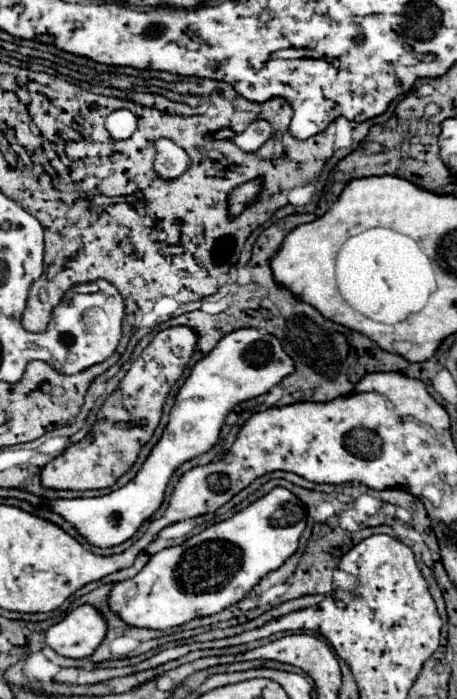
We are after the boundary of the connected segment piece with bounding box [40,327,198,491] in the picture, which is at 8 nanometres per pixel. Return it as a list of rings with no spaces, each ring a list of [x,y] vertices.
[[[170,327],[160,331],[132,363],[130,371],[120,381],[120,389],[104,401],[92,431],[80,443],[70,445],[62,455],[46,463],[40,473],[42,487],[72,491],[112,487],[134,465],[142,445],[146,445],[158,427],[164,401],[188,365],[196,341],[198,335],[188,327]]]

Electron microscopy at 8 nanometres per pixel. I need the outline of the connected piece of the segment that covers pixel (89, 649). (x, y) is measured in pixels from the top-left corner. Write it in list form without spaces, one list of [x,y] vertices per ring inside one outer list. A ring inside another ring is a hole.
[[[82,605],[46,631],[46,643],[62,657],[90,657],[106,637],[106,619],[98,609]]]

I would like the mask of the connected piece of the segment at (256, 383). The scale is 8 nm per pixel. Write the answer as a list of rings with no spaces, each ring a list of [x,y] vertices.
[[[238,329],[224,335],[224,339],[220,339],[220,343],[192,367],[186,383],[176,395],[170,421],[160,441],[150,451],[136,477],[124,487],[102,497],[56,499],[50,503],[50,509],[66,519],[90,545],[114,547],[128,541],[138,527],[162,505],[172,473],[184,461],[190,461],[216,445],[222,423],[230,409],[242,401],[268,393],[292,371],[294,361],[284,353],[274,335],[262,335],[258,329]]]

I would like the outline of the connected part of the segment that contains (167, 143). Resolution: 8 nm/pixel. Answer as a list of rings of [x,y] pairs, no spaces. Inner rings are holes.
[[[170,139],[156,141],[154,169],[162,179],[176,179],[190,167],[190,157]]]

